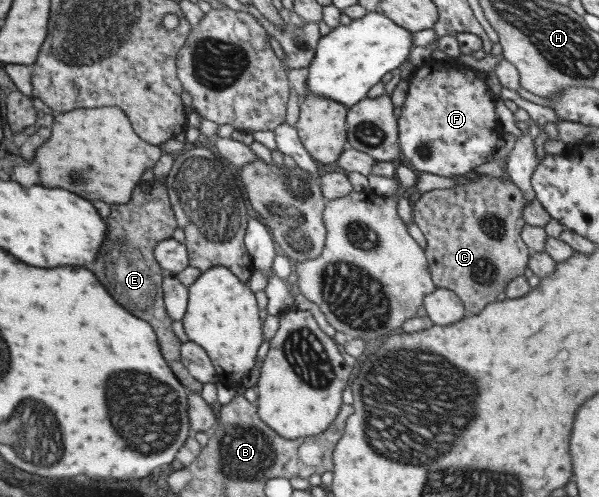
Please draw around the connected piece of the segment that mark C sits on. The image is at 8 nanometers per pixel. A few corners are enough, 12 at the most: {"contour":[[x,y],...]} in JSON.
{"contour":[[503,174],[411,198],[436,288],[468,315],[522,275]]}

